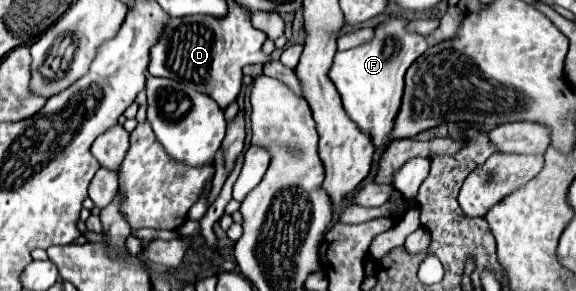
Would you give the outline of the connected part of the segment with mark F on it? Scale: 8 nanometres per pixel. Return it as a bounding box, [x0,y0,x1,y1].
[330,18,428,148]

